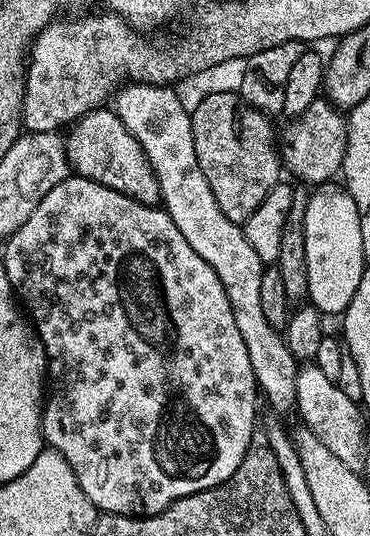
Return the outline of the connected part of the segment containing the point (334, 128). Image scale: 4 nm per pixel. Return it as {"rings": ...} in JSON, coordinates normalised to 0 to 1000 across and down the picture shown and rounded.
{"rings":[[[878,183],[849,187],[832,205],[781,226],[773,271],[759,271],[757,291],[770,312],[773,306],[784,312],[797,338],[819,336],[835,347],[857,347],[900,338],[922,323],[935,293],[935,228],[938,218]]]}

